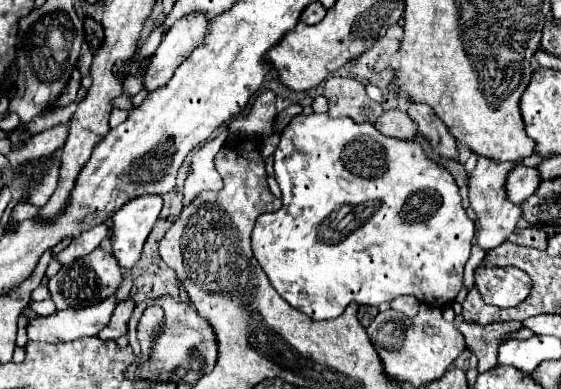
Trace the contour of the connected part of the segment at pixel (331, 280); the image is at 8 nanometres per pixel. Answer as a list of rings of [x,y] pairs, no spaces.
[[[295,115],[287,127],[281,131],[279,145],[273,153],[273,169],[275,169],[275,179],[281,187],[281,201],[283,207],[275,213],[263,213],[255,221],[255,229],[251,235],[253,243],[253,253],[257,263],[263,267],[267,273],[271,285],[275,291],[297,311],[309,315],[313,321],[321,319],[335,319],[339,317],[349,303],[359,303],[359,305],[381,305],[381,303],[391,303],[399,295],[413,295],[421,303],[445,307],[451,305],[461,289],[463,283],[463,267],[469,259],[471,253],[471,241],[473,241],[473,221],[467,217],[465,209],[461,207],[461,197],[459,197],[459,187],[455,185],[453,177],[437,163],[433,163],[421,149],[419,141],[401,141],[401,139],[389,139],[381,135],[371,123],[355,123],[351,119],[331,119],[327,115]]]

